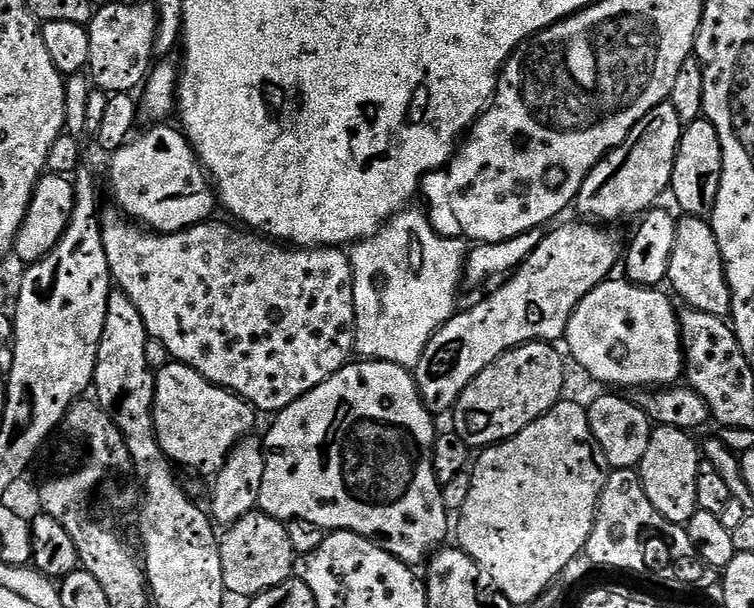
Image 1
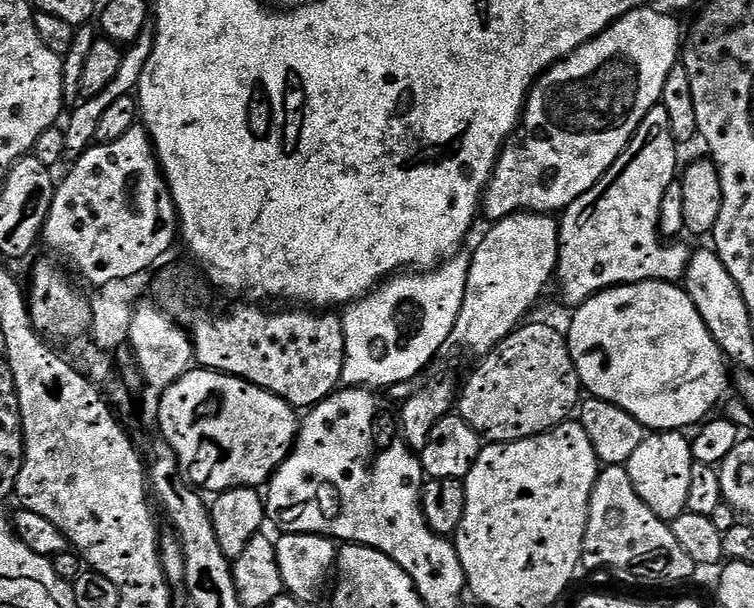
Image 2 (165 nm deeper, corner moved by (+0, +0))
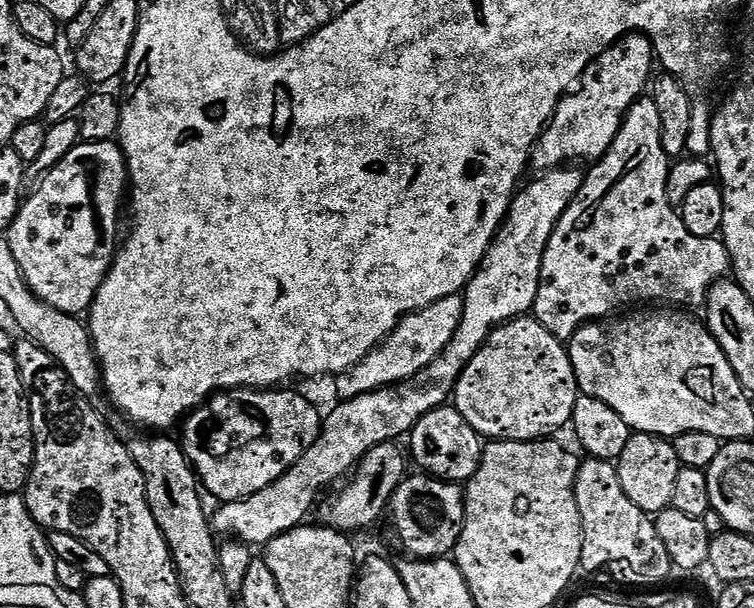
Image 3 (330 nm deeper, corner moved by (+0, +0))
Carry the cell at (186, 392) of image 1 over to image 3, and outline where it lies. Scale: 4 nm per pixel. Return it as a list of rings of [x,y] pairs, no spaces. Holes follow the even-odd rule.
[[[233,388],[216,393],[207,405],[212,417],[208,424],[196,420],[192,428],[184,432],[188,439],[186,451],[191,457],[190,463],[202,485],[203,491],[208,492],[216,502],[235,502],[245,500],[248,496],[258,494],[258,490],[266,490],[290,466],[302,458],[302,454],[320,436],[322,427],[322,412],[319,412],[310,401],[296,392],[288,390],[257,390],[254,388]]]

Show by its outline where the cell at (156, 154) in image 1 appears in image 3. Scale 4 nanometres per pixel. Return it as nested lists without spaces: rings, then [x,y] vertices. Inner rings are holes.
[[[107,140],[106,142],[79,142],[53,169],[50,169],[35,186],[36,193],[29,195],[21,203],[20,212],[16,215],[11,227],[8,228],[6,239],[18,266],[22,270],[24,280],[32,287],[32,292],[42,302],[54,306],[63,312],[73,314],[84,314],[91,309],[92,303],[96,300],[98,290],[102,286],[104,279],[108,276],[108,271],[112,268],[112,261],[116,259],[118,251],[118,240],[116,244],[116,215],[120,212],[120,168],[122,172],[122,149],[119,143]]]

